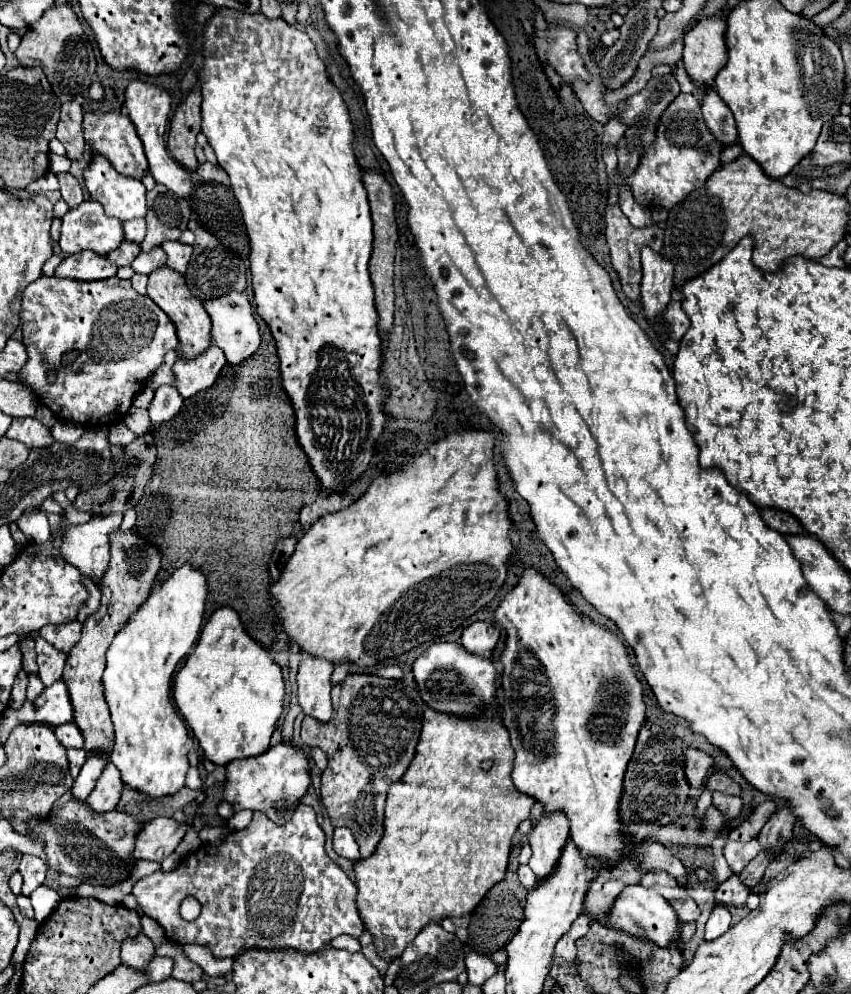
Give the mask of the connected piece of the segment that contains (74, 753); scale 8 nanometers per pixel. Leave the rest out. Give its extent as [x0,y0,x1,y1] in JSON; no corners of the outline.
[67,749,87,779]

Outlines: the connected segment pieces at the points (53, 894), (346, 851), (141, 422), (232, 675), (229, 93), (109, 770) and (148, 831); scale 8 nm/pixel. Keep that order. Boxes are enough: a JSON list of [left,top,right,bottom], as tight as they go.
[[29,885,61,923],[333,827,359,861],[123,407,151,437],[173,607,285,765],[199,9,389,495],[87,763,123,813],[129,817,189,861]]

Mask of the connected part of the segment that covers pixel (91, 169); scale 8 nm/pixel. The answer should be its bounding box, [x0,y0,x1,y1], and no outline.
[83,155,147,221]

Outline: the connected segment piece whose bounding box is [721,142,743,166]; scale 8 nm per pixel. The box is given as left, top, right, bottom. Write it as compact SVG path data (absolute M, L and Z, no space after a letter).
M738 142L729 147L725 147L721 154L721 166L737 159L742 154L742 151L743 149Z

